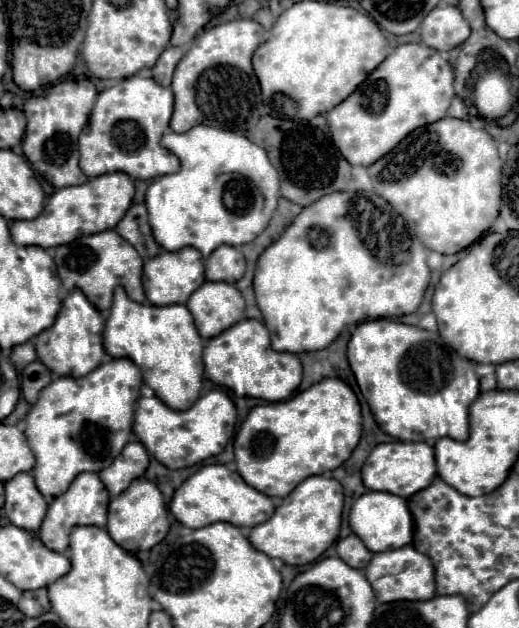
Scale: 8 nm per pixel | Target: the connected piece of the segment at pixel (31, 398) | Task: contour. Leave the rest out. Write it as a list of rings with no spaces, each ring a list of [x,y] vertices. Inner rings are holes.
[[[33,361],[29,363],[23,373],[21,373],[21,393],[25,397],[25,401],[29,401],[31,405],[37,401],[39,391],[51,383],[51,371],[41,363],[41,361]]]

